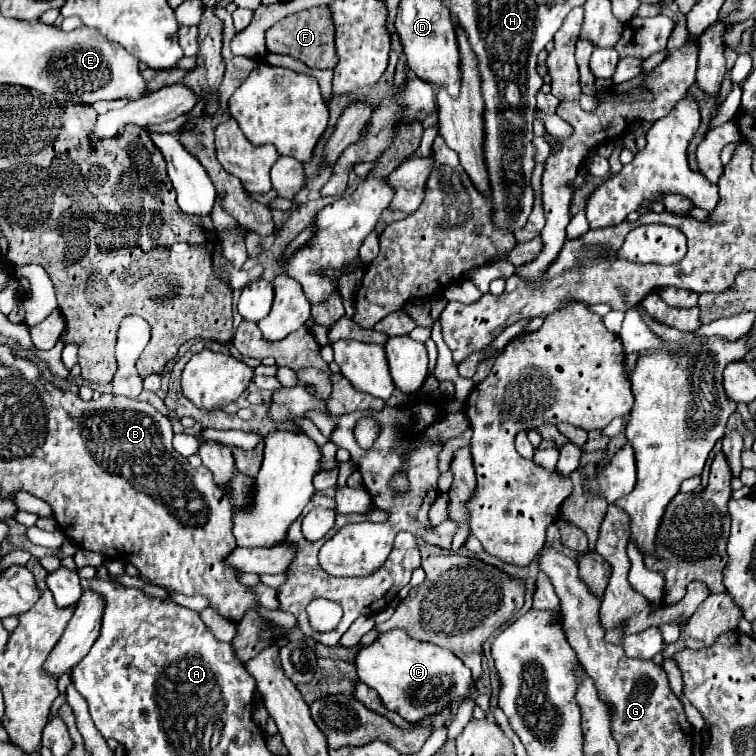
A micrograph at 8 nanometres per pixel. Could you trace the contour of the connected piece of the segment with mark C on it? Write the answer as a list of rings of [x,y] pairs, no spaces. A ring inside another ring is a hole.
[[[388,630],[378,634],[370,646],[362,646],[354,658],[358,680],[376,690],[382,704],[400,714],[404,720],[416,724],[424,716],[438,714],[452,698],[468,698],[474,690],[470,670],[460,658],[430,642],[418,642],[404,630]]]

